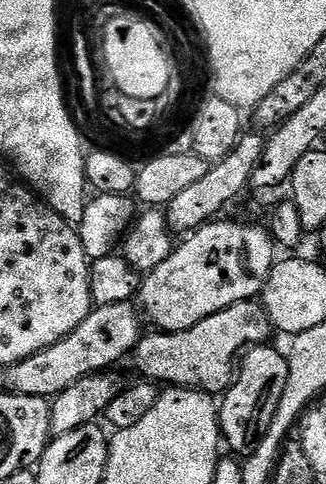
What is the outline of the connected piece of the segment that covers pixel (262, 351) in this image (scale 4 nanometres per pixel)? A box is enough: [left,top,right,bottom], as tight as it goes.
[219,345,289,457]

